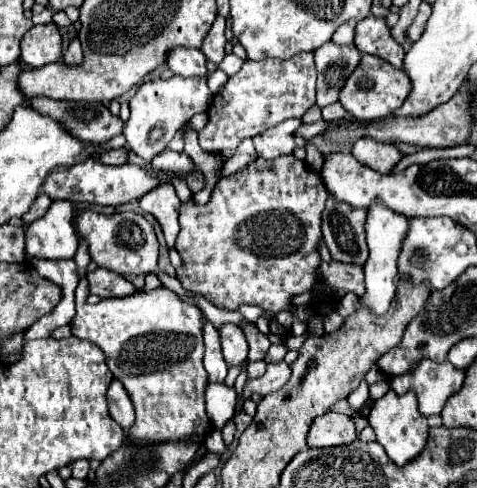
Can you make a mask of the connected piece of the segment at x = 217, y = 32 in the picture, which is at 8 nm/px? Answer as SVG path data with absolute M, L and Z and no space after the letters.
M217 15L209 35L203 39L203 45L201 45L201 51L203 55L207 57L207 61L213 61L215 65L219 65L225 57L225 19L221 15Z

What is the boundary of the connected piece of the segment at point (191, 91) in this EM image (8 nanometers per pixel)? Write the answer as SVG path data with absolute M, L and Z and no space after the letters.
M179 77L171 79L153 79L139 87L139 91L129 101L131 117L125 123L123 135L127 139L127 147L133 149L141 159L151 161L163 149L167 149L173 135L189 121L193 115L209 109L213 93L207 87L207 77Z

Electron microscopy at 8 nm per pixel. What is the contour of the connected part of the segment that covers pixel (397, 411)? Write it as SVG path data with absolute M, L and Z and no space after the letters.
M389 391L387 395L383 395L381 399L377 399L367 415L369 425L373 427L375 435L377 435L377 443L383 445L387 457L397 465L403 467L407 463L411 463L415 457L421 455L421 451L427 445L429 439L429 425L427 425L427 417L419 413L417 409L417 397L413 391L407 391L403 395L397 395L395 391Z

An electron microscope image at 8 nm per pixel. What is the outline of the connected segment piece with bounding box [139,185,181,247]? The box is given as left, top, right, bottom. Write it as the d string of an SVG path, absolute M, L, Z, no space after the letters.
M157 185L155 189L151 189L139 199L139 205L145 213L151 213L159 221L167 245L175 247L175 239L179 233L177 217L179 217L179 207L181 207L181 201L175 189L171 185Z

